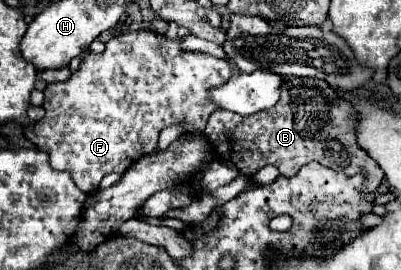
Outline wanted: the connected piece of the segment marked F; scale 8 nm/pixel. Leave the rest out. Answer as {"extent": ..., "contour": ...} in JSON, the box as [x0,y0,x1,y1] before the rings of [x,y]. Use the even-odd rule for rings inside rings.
{"extent":[24,30,232,194],"contour":[[[136,30],[114,36],[108,40],[102,54],[90,52],[82,62],[82,68],[70,76],[68,82],[48,84],[44,90],[46,110],[44,118],[24,130],[26,138],[40,150],[50,154],[50,164],[56,170],[66,170],[76,186],[90,194],[96,192],[100,180],[110,174],[124,174],[132,162],[146,154],[152,154],[158,144],[158,134],[166,126],[182,124],[184,134],[204,134],[208,116],[216,110],[210,100],[210,90],[226,84],[232,78],[230,60],[220,60],[202,52],[184,52],[178,40],[168,40],[162,34],[154,36],[154,30]]]}

